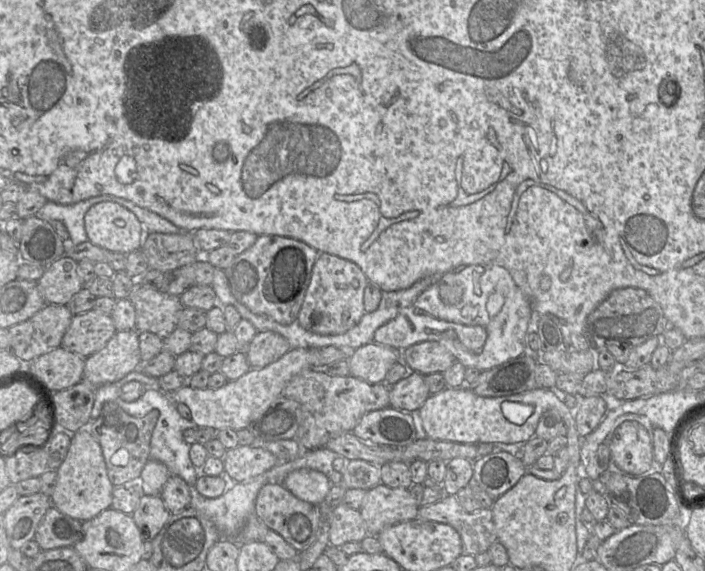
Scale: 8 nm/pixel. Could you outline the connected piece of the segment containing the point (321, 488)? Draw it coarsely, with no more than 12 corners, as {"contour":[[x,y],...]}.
{"contour":[[291,471],[283,485],[296,497],[318,505],[330,490],[323,473]]}

